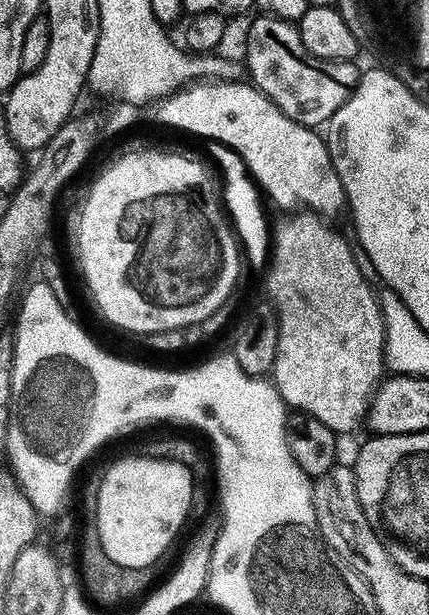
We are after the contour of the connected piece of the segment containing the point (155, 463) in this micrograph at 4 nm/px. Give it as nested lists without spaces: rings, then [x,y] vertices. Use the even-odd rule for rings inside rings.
[[[145,456],[118,459],[109,470],[103,471],[94,519],[98,536],[102,540],[102,548],[106,548],[106,556],[110,556],[114,564],[122,564],[122,568],[153,566],[159,558],[173,549],[172,541],[179,536],[184,522],[189,521],[188,509],[191,503],[192,472],[187,466],[170,459]]]

